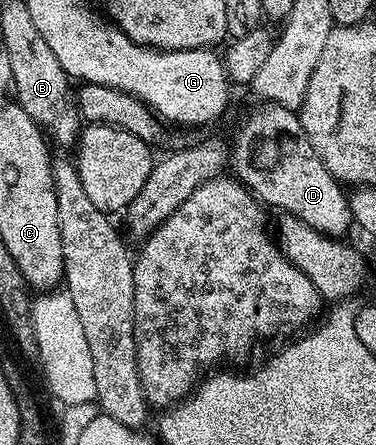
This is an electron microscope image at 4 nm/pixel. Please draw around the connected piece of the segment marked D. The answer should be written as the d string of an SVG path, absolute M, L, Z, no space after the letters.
M265 103L260 108L249 126L233 137L231 165L237 168L237 180L266 206L274 205L282 214L303 219L307 227L313 227L324 237L344 238L344 233L355 225L349 198L341 182L327 171L323 159L315 155L315 147L311 147L311 139L303 131L300 116L278 105Z

